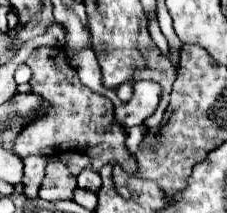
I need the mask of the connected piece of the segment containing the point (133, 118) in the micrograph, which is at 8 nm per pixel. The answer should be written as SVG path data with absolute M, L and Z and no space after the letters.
M138 81L134 85L132 99L126 105L122 105L120 101L114 103L116 105L116 121L122 127L142 125L144 119L156 111L156 107L160 103L160 95L162 95L162 89L154 81Z

